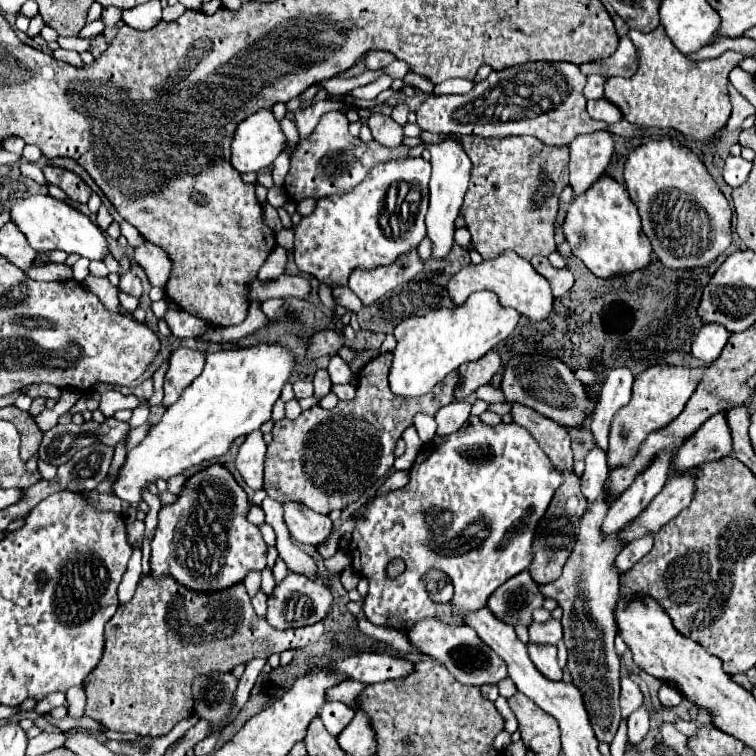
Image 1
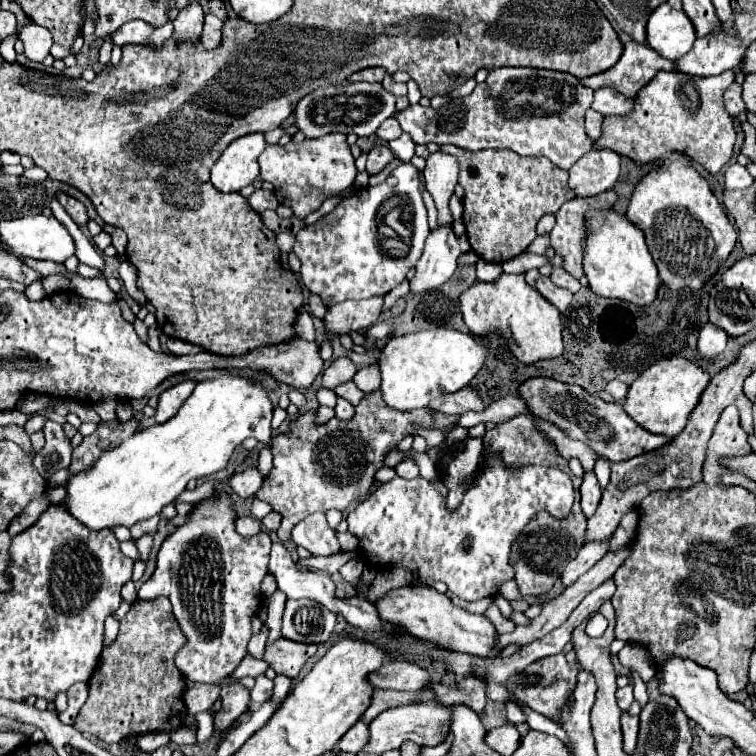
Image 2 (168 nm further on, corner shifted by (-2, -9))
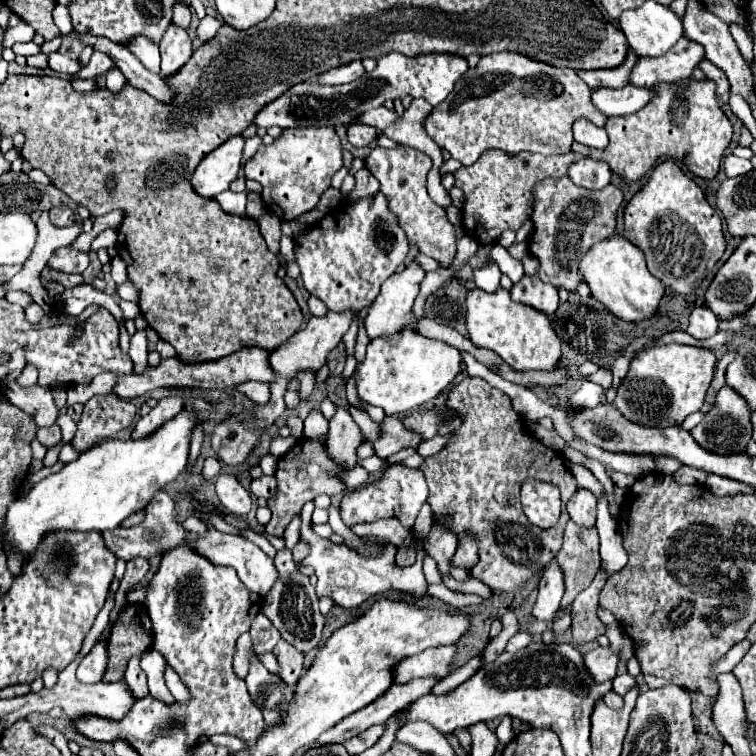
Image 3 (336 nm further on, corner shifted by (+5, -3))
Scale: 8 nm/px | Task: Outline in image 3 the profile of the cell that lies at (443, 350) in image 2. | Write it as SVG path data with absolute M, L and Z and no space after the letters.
M402 331L388 339L370 341L364 361L356 367L356 391L364 403L380 407L386 415L402 415L442 393L458 375L460 363L460 351L456 347Z

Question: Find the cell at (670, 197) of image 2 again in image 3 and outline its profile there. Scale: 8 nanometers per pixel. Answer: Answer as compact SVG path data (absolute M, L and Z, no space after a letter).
M678 161L660 163L646 187L624 209L624 235L644 251L648 271L676 293L692 293L714 269L726 249L722 221L708 205L702 189L682 171Z

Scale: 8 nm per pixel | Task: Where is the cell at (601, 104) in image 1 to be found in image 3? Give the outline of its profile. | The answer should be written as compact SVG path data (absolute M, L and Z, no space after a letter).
M578 119L572 127L572 133L574 133L574 141L582 145L596 147L596 149L604 149L608 145L606 129L592 125L588 119Z

